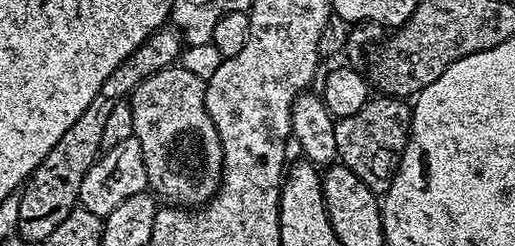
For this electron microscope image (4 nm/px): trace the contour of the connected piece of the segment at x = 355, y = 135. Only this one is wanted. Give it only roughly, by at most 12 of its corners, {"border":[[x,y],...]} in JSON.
{"border":[[381,95],[335,121],[339,163],[383,194],[412,110]]}

